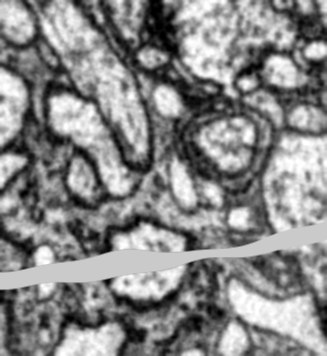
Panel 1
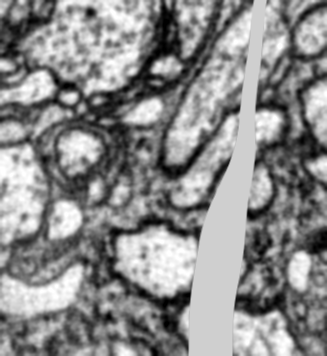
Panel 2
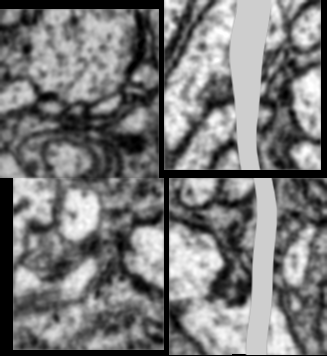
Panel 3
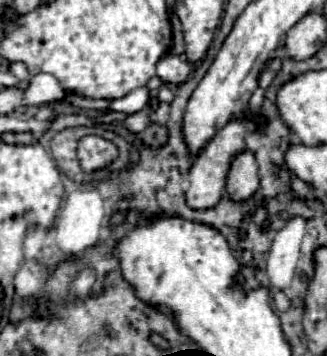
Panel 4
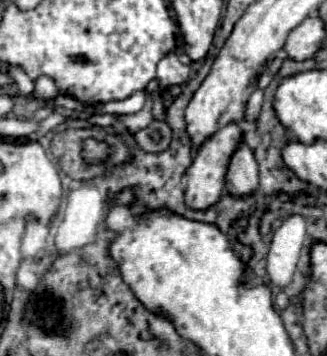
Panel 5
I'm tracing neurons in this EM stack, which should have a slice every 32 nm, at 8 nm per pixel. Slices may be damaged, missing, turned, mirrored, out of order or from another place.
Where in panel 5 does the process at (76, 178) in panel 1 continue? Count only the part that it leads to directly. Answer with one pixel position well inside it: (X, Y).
(242, 175)

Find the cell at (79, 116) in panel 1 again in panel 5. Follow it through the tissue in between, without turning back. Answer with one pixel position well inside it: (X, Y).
(206, 179)

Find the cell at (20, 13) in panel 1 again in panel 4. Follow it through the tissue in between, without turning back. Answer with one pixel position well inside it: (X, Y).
(308, 35)

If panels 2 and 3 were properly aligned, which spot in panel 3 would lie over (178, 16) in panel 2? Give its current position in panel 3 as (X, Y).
(152, 24)

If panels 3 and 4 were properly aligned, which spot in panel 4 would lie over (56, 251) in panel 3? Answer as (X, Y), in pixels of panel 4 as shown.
(56, 258)

